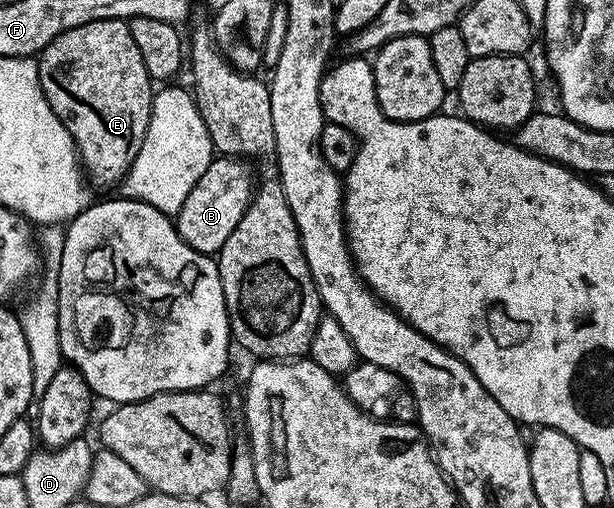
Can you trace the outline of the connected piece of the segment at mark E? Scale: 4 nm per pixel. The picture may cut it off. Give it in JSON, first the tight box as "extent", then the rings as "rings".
{"extent":[37,20,154,189],"rings":[[[101,20],[88,22],[88,26],[76,26],[76,30],[57,36],[37,57],[37,62],[44,98],[74,139],[85,179],[95,189],[121,185],[132,162],[136,162],[136,154],[140,154],[150,121],[150,107],[154,105],[152,81],[140,58],[140,50],[136,50],[136,42],[132,42],[129,23]]]}

